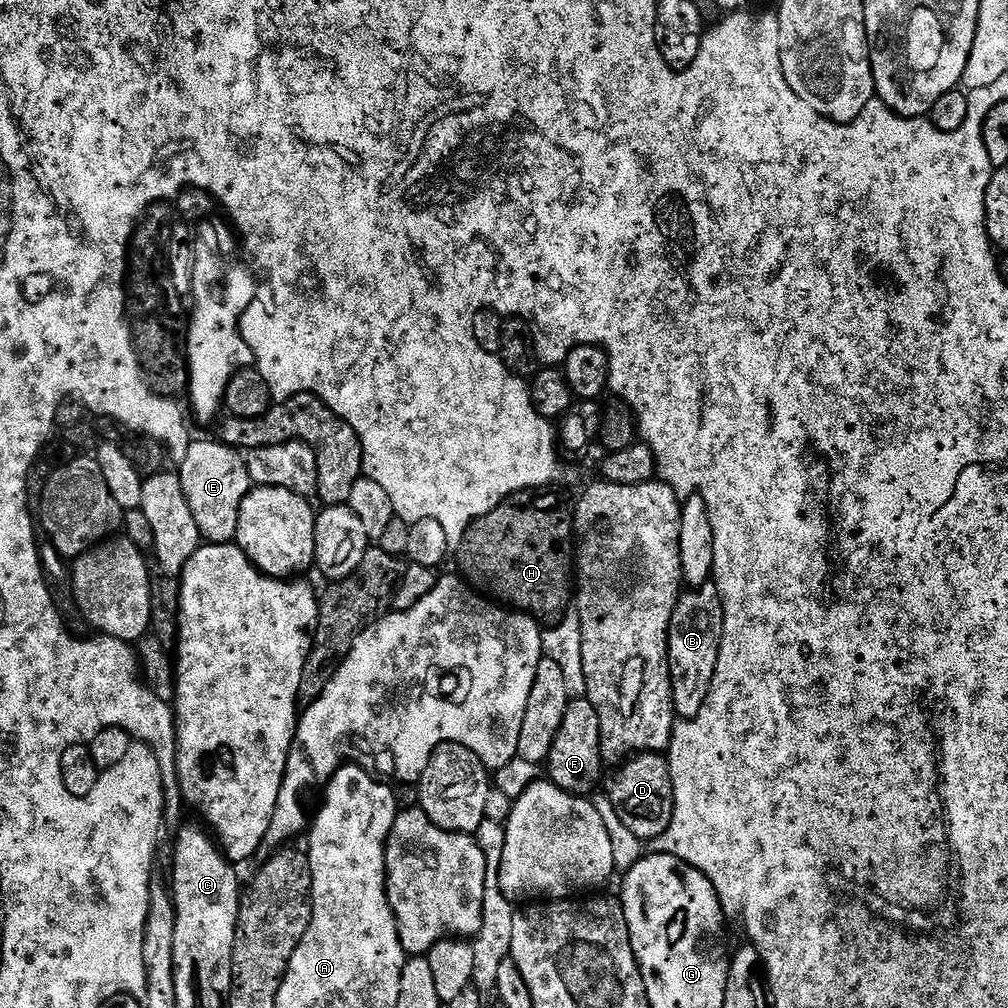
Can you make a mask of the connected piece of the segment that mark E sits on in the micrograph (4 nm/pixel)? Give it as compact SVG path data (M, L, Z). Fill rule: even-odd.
M196 438L190 450L186 450L186 458L178 465L178 475L201 537L209 544L233 543L238 530L240 507L246 494L254 487L248 473L247 459L237 449L216 438Z

